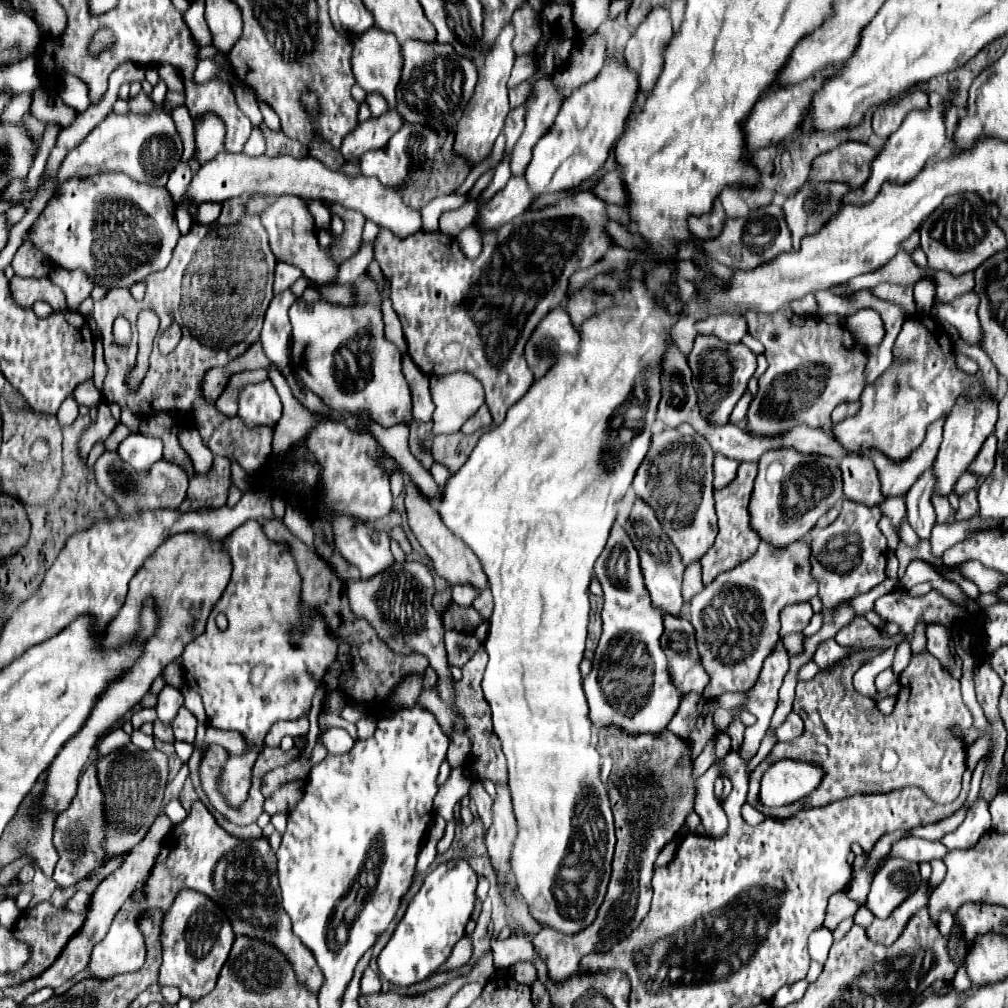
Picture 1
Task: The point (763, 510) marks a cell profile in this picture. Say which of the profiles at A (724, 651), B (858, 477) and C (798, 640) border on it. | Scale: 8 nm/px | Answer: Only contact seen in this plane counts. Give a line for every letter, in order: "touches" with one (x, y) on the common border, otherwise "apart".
A: touches (783, 545)
B: touches (842, 477)
C: apart

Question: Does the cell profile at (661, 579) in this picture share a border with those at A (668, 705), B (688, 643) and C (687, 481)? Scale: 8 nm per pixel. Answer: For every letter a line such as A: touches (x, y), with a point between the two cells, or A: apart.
A: touches (641, 571)
B: touches (670, 613)
C: touches (663, 529)

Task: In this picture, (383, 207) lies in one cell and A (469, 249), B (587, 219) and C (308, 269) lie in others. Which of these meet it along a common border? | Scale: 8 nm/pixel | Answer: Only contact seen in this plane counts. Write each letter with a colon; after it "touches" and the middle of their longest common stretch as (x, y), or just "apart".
A: apart
B: touches (397, 235)
C: touches (289, 194)

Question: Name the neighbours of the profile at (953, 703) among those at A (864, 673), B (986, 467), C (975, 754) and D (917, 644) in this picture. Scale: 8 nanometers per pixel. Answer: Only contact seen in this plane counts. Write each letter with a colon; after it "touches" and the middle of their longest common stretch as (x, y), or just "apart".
A: touches (856, 671)
B: apart
C: touches (965, 758)
D: touches (919, 651)

